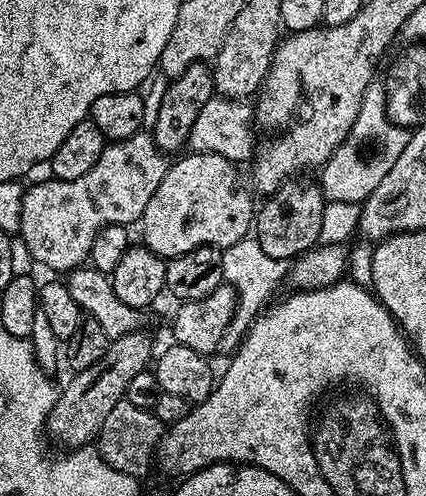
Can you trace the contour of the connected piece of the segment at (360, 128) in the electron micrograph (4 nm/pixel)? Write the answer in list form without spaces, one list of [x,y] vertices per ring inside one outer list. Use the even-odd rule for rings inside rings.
[[[381,91],[367,92],[362,99],[361,110],[357,115],[357,120],[353,123],[353,129],[348,135],[348,139],[334,151],[330,161],[325,163],[320,170],[321,179],[319,186],[321,192],[328,202],[353,202],[362,203],[368,195],[377,189],[381,183],[381,178],[385,177],[393,163],[399,158],[407,146],[410,137],[410,130],[395,123],[389,123],[389,116],[385,109],[385,94]],[[367,141],[377,141],[379,143],[379,153],[377,156],[367,159],[361,156],[361,143]]]

